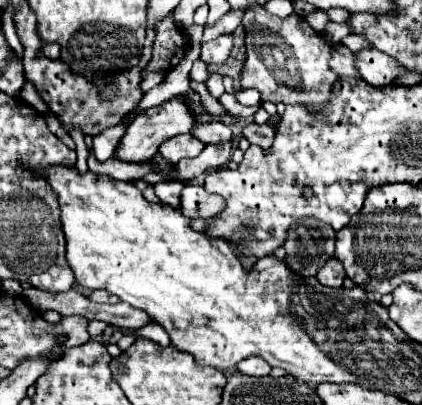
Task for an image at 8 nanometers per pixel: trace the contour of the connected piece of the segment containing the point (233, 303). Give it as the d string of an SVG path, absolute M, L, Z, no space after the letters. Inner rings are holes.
M51 165L47 167L41 177L53 187L57 199L59 199L59 209L61 209L61 227L65 233L65 243L67 243L67 261L69 267L75 275L77 285L95 291L95 289L105 289L111 295L117 295L121 301L129 303L131 307L137 307L141 311L145 311L155 323L163 325L167 329L167 333L171 335L173 347L187 351L195 357L197 365L209 365L215 367L219 371L233 371L237 367L239 361L251 357L251 355L261 355L271 367L281 367L285 369L289 375L293 375L297 381L303 383L373 383L375 371L361 371L361 347L365 347L365 341L369 341L369 331L373 331L373 327L377 327L377 323L391 323L391 319L377 319L375 315L371 315L371 301L367 299L367 293L361 287L355 289L329 289L323 287L315 277L299 277L293 271L287 269L287 265L275 257L263 257L257 261L257 265L253 267L253 271L245 271L239 263L239 251L231 247L229 241L225 239L207 239L205 233L193 231L189 227L189 219L181 215L179 209L167 207L167 205L159 205L159 203L149 203L143 193L133 185L133 183L125 183L125 181L115 181L109 175L97 175L97 173L79 173L75 167L65 167L65 165Z

